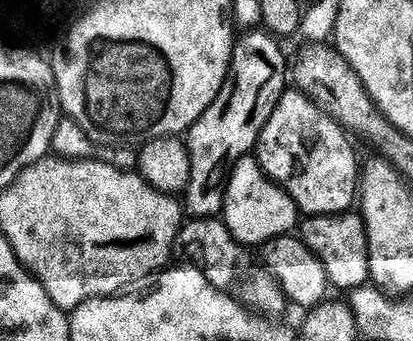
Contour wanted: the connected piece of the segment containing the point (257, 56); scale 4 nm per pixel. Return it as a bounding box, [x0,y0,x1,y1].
[184,30,286,220]

